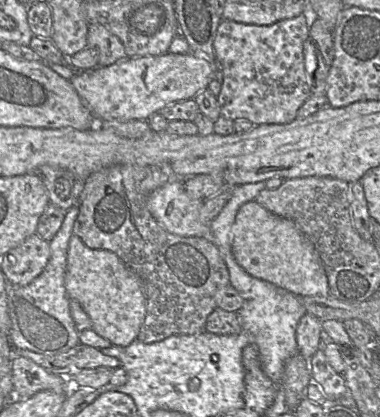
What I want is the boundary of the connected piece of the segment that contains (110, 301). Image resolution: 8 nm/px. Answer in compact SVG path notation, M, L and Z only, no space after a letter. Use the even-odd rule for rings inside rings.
M73 234L67 252L65 288L70 300L76 300L87 313L99 336L122 347L137 339L146 316L144 284L114 252L91 249Z

